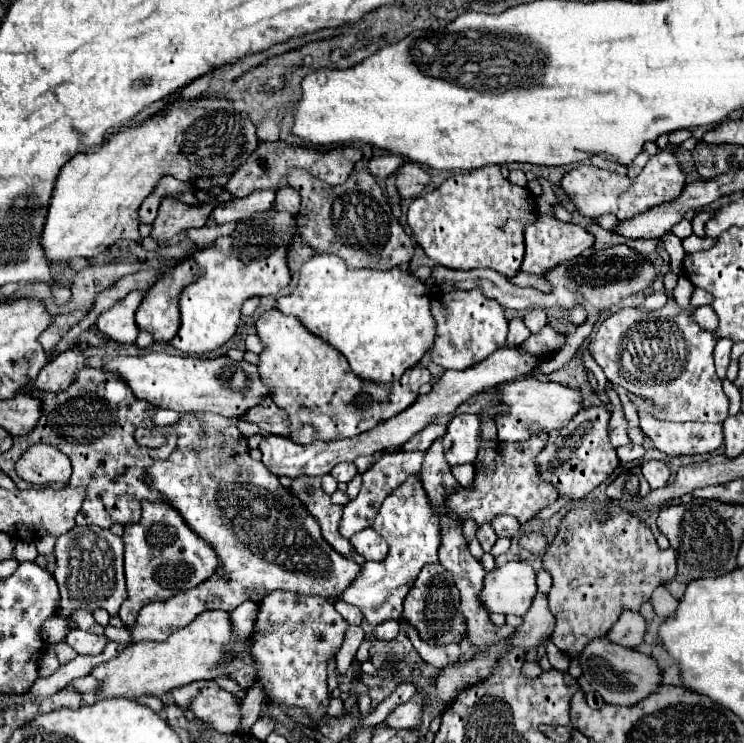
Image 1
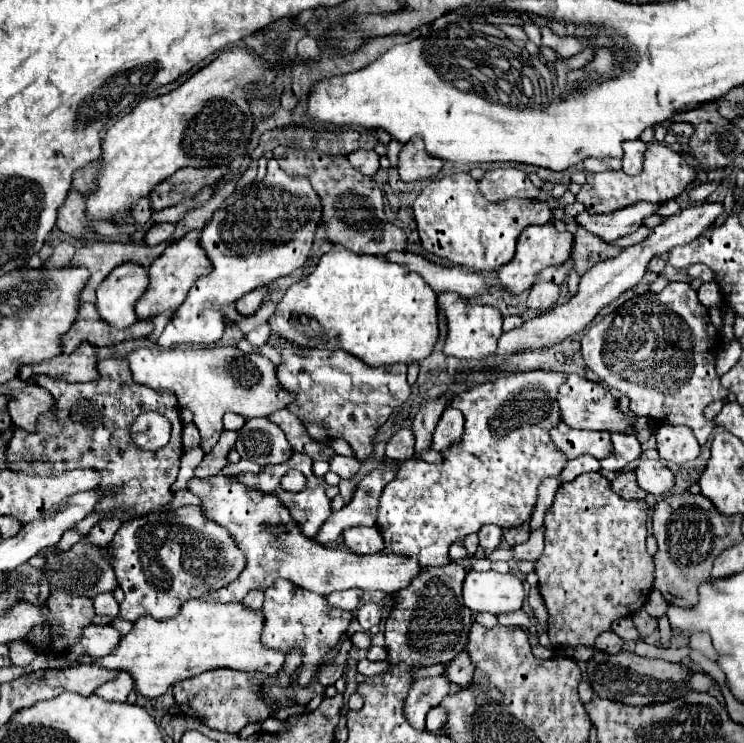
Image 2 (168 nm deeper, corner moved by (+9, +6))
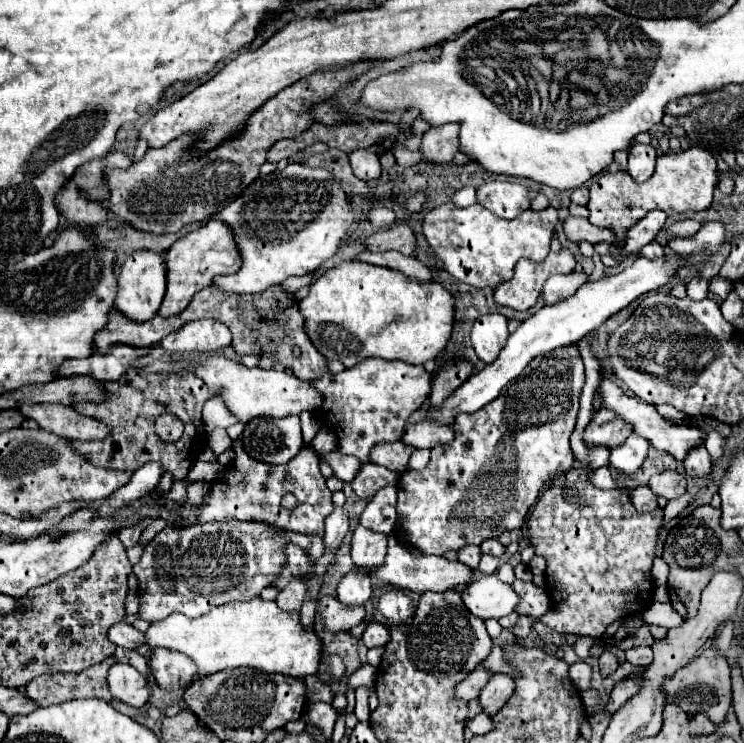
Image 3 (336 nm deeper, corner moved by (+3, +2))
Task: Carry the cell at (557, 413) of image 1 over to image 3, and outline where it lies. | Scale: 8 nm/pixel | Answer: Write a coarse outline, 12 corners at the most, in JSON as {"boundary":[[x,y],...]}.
{"boundary":[[601,384],[603,406],[629,420],[657,450],[683,462],[707,432],[675,424],[655,406]]}

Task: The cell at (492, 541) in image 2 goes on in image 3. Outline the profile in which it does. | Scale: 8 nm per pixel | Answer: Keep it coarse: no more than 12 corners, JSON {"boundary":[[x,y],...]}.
{"boundary":[[495,538],[481,544],[483,554],[501,558],[505,546],[501,546]]}

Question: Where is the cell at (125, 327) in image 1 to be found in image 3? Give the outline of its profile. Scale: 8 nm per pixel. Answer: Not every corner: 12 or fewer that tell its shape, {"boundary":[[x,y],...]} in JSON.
{"boundary":[[133,252],[115,308],[151,320],[165,296],[165,254]]}

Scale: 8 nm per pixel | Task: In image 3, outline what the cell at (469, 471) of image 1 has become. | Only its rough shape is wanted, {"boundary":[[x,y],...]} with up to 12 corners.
{"boundary":[[415,450],[409,468],[421,470],[429,462],[429,450]]}

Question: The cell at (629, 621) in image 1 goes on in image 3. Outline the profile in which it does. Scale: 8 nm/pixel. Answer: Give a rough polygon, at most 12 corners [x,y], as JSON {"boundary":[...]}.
{"boundary":[[609,650],[599,656],[603,676],[613,674],[619,666]]}

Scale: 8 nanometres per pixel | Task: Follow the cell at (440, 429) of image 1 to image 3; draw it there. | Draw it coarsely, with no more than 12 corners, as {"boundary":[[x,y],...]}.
{"boundary":[[383,442],[371,462],[397,474],[407,472],[413,446]]}

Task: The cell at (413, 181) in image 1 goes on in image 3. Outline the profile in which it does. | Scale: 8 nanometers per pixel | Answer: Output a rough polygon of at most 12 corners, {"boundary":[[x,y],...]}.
{"boundary":[[433,126],[423,134],[425,160],[461,166],[459,126]]}

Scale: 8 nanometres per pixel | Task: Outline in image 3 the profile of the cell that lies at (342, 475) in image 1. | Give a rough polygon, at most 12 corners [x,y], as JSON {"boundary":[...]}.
{"boundary":[[363,464],[351,482],[363,500],[383,486],[395,484],[397,474],[377,464]]}

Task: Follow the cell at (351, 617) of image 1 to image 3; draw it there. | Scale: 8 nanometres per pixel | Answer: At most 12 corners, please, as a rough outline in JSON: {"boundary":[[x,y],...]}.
{"boundary":[[343,576],[337,598],[349,606],[363,606],[371,598],[371,578]]}

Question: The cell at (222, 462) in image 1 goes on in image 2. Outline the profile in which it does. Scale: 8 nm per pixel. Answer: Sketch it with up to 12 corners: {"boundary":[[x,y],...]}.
{"boundary":[[237,476],[191,478],[201,514],[247,566],[199,600],[241,602],[279,578],[329,596],[393,594],[413,558],[311,542],[275,494]]}

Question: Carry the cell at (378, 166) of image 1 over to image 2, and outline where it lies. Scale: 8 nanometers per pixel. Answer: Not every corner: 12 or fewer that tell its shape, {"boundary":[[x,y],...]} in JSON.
{"boundary":[[357,150],[347,158],[365,176],[379,170],[375,150]]}

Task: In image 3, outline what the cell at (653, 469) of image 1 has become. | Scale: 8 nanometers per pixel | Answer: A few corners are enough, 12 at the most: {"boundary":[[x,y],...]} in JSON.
{"boundary":[[661,472],[649,480],[649,488],[667,500],[685,492],[679,472]]}

